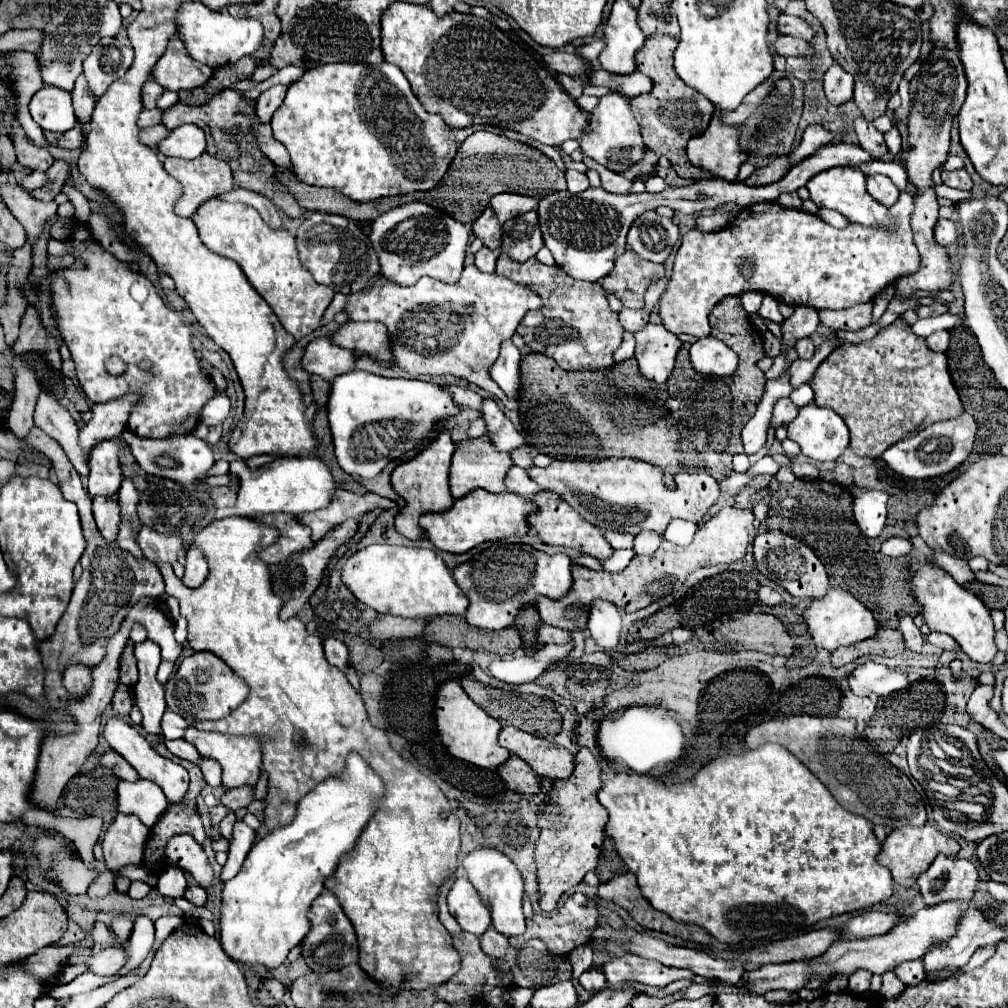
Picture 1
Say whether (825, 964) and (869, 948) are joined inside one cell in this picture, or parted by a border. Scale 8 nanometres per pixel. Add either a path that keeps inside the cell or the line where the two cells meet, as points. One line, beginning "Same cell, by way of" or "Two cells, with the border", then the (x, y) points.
Same cell, by way of (843, 964)

